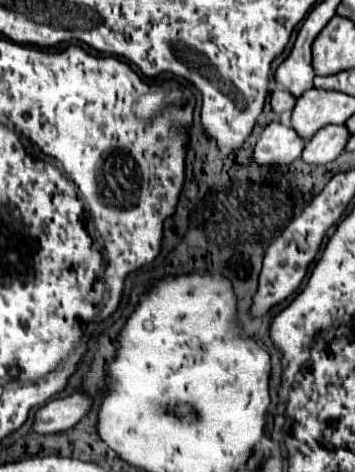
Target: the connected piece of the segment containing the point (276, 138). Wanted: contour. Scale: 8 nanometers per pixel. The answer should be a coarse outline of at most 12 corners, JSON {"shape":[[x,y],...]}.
{"shape":[[271,123],[251,161],[283,167],[299,159],[303,139],[291,127]]}

